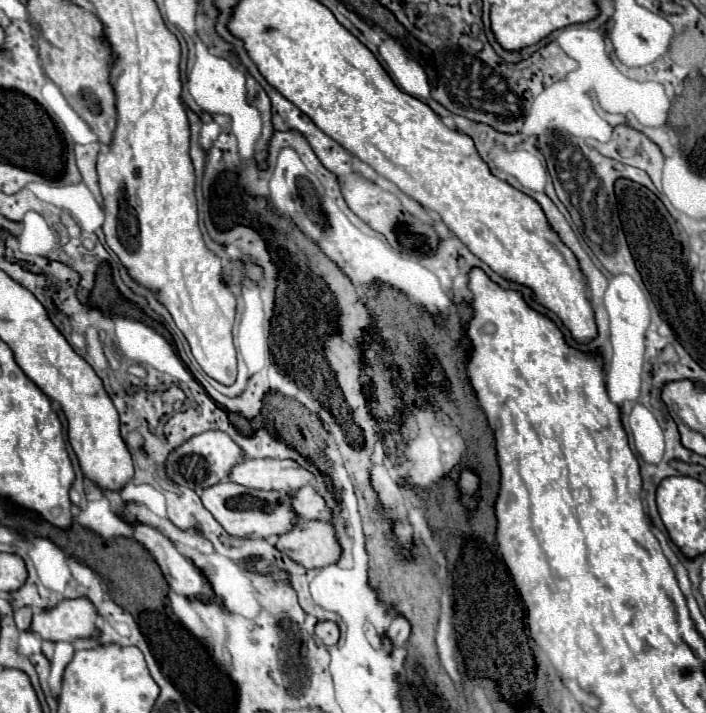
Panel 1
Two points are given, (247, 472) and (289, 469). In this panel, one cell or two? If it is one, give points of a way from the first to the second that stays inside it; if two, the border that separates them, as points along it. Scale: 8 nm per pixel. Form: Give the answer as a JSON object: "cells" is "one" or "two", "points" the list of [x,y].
{"cells":"one","points":[[269,472]]}

